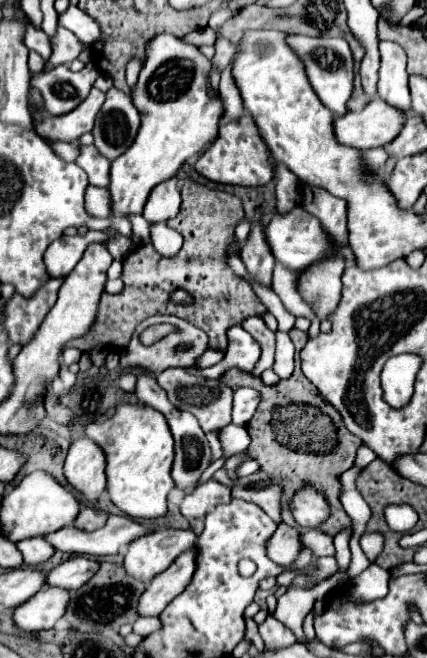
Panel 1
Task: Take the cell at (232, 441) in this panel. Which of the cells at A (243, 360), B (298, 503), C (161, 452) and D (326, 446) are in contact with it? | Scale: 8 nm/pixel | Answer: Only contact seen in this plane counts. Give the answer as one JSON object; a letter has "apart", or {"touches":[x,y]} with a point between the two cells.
{"A":"apart","B":"apart","C":"apart","D":{"touches":[250,437]}}

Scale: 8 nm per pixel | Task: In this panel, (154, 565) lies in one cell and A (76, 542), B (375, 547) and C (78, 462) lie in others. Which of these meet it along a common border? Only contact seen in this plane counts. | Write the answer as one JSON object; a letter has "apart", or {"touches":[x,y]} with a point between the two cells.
{"A":{"touches":[134,539]},"B":"apart","C":"apart"}

